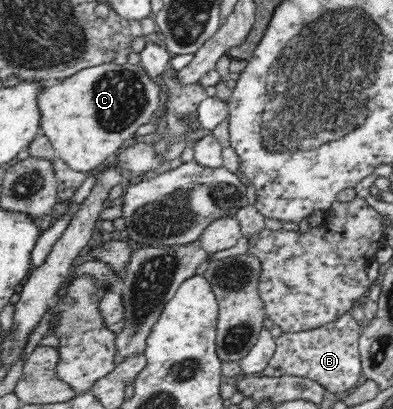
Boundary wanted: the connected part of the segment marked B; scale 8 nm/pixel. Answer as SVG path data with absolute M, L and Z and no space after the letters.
M351 311L343 316L315 328L301 332L283 332L276 338L276 349L273 358L263 375L277 377L283 374L302 376L323 385L329 392L343 393L353 388L361 378L361 357L358 340L361 334L360 324L353 319Z

